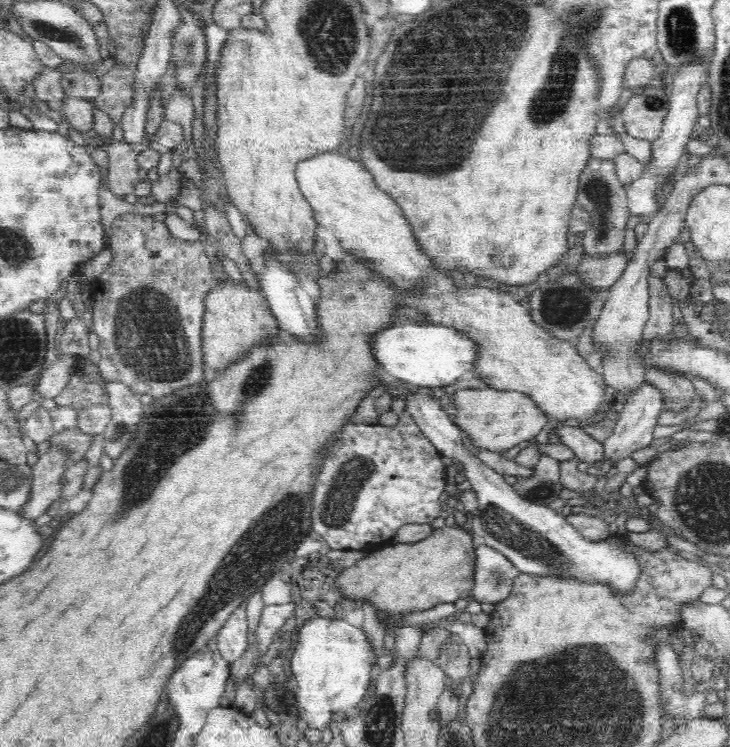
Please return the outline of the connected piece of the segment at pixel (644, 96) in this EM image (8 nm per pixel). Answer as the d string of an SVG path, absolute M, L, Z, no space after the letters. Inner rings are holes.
M658 82L639 88L620 111L628 135L652 143L661 134L670 99Z

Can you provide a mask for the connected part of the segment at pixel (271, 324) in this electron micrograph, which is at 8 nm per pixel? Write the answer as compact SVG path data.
M221 281L207 292L203 314L203 361L214 370L226 369L258 344L280 334L275 316L264 295L239 282Z

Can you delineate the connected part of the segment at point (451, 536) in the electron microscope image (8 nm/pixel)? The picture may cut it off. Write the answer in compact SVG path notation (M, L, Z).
M454 519L454 526L445 526L439 529L432 531L432 534L421 540L420 542L415 543L393 543L387 546L381 546L380 549L368 554L366 557L356 561L352 568L346 568L344 572L342 572L342 576L338 578L338 588L340 588L341 594L345 595L345 598L348 598L350 602L352 600L356 600L356 603L363 604L362 600L370 600L376 608L380 608L382 612L386 612L386 614L390 614L390 616L400 616L400 614L408 614L408 612L423 612L424 610L429 610L438 604L444 604L444 602L452 602L455 603L456 600L467 599L473 596L472 586L474 586L474 562L476 562L476 553L475 547L477 545L476 538L474 534L470 531L468 526L462 527L459 526L456 520Z

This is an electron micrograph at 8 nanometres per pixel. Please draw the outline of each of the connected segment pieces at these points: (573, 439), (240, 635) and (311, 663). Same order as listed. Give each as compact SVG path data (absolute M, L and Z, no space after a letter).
M560 425L553 432L554 440L561 442L575 452L576 458L588 464L599 464L604 456L602 443L596 441L584 431L583 425L576 427Z
M248 600L230 616L216 636L218 651L229 667L243 656L249 646L247 605Z
M311 618L298 632L298 644L290 660L294 672L293 698L300 720L308 726L330 728L336 712L354 708L371 692L380 653L372 647L364 630L348 624L345 618Z

